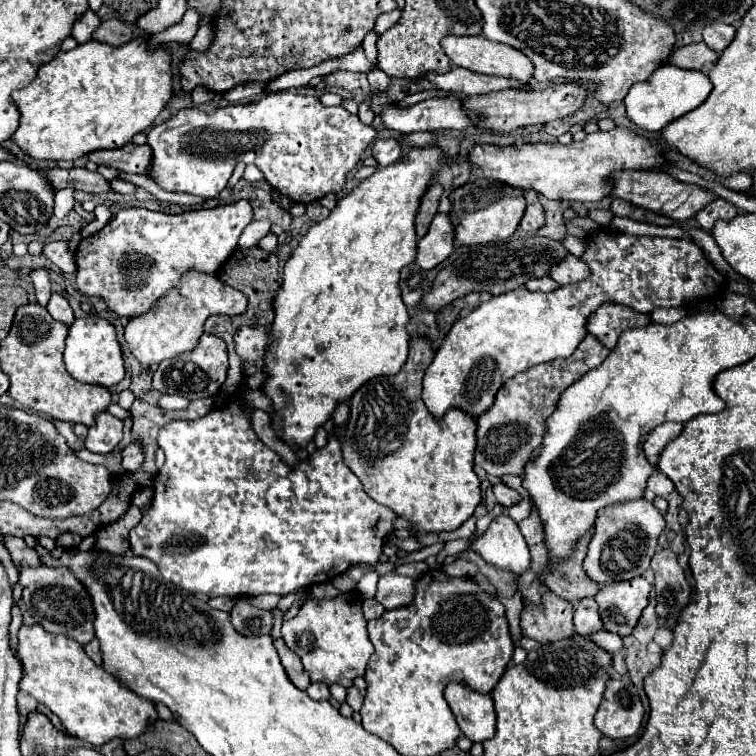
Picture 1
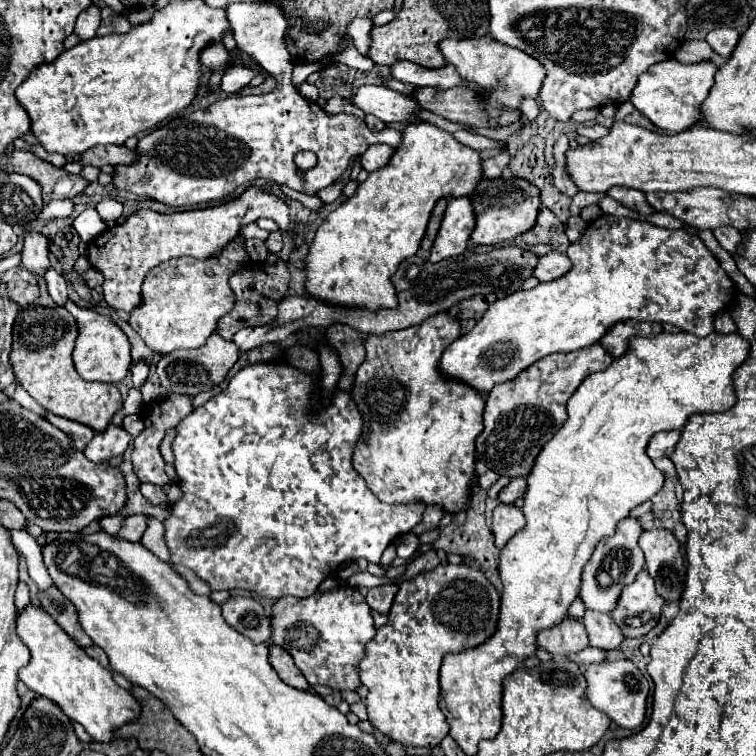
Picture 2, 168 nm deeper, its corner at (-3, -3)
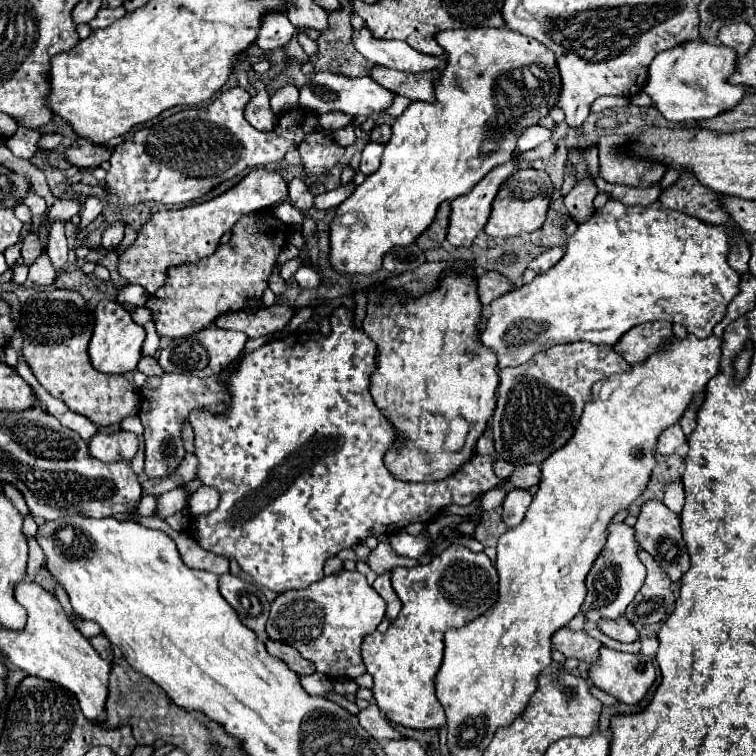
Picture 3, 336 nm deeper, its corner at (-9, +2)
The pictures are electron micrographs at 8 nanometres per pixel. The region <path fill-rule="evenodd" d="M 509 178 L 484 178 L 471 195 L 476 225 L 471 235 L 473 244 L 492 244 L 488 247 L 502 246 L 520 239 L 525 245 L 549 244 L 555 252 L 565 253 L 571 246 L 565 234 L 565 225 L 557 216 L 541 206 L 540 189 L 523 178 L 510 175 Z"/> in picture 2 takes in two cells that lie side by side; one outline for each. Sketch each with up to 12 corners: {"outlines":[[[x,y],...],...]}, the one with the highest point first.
{"outlines":[[[484,178],[471,195],[473,244],[502,246],[533,228],[540,189]],[[546,206],[521,235],[529,246],[549,244],[565,253],[571,246],[565,225]]]}

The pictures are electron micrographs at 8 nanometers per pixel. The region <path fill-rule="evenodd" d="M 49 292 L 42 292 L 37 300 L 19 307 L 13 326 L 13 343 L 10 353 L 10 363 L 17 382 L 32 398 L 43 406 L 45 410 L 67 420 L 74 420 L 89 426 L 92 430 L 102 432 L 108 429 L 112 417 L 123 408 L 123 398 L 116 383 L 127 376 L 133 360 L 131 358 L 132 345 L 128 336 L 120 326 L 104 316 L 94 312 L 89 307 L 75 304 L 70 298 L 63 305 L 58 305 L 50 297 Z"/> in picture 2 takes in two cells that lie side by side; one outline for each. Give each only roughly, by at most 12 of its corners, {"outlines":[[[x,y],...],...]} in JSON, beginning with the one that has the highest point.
{"outlines":[[[49,292],[19,307],[10,363],[45,410],[102,432],[116,384],[83,380],[78,324]],[[63,306],[79,333],[73,364],[90,382],[116,384],[133,365],[128,336],[112,318]]]}

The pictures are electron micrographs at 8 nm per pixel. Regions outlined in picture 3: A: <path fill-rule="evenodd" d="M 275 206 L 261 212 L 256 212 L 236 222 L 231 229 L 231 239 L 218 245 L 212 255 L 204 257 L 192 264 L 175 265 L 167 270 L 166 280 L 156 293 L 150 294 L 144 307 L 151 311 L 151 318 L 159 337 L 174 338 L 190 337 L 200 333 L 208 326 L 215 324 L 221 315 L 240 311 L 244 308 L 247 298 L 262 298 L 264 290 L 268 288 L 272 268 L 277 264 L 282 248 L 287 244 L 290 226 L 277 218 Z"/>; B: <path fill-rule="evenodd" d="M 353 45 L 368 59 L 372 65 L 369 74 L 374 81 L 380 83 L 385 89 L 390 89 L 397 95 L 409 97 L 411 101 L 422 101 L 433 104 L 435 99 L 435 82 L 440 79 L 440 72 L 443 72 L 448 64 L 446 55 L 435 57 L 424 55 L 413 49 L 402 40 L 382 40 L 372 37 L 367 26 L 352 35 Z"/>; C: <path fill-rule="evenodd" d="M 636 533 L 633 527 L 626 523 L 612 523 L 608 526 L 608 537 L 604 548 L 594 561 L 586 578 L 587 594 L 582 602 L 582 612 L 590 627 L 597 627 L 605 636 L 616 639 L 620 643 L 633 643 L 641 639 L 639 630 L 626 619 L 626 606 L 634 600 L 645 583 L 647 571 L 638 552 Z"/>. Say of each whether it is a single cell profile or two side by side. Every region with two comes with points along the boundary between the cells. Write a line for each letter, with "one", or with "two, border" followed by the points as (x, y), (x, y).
A: one
B: two, border (372, 65), (380, 64), (412, 73), (433, 69), (439, 72)
C: two, border (622, 615), (614, 618), (605, 617), (600, 619), (595, 625)

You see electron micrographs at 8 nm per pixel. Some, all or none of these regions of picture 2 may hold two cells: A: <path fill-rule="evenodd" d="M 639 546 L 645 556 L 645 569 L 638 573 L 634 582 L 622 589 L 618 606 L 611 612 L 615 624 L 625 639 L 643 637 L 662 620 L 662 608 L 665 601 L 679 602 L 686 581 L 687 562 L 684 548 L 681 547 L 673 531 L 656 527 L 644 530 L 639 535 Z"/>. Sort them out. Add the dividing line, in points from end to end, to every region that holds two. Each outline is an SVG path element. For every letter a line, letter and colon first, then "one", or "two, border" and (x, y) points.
A: two, border (646, 569), (654, 581), (656, 592), (665, 600)

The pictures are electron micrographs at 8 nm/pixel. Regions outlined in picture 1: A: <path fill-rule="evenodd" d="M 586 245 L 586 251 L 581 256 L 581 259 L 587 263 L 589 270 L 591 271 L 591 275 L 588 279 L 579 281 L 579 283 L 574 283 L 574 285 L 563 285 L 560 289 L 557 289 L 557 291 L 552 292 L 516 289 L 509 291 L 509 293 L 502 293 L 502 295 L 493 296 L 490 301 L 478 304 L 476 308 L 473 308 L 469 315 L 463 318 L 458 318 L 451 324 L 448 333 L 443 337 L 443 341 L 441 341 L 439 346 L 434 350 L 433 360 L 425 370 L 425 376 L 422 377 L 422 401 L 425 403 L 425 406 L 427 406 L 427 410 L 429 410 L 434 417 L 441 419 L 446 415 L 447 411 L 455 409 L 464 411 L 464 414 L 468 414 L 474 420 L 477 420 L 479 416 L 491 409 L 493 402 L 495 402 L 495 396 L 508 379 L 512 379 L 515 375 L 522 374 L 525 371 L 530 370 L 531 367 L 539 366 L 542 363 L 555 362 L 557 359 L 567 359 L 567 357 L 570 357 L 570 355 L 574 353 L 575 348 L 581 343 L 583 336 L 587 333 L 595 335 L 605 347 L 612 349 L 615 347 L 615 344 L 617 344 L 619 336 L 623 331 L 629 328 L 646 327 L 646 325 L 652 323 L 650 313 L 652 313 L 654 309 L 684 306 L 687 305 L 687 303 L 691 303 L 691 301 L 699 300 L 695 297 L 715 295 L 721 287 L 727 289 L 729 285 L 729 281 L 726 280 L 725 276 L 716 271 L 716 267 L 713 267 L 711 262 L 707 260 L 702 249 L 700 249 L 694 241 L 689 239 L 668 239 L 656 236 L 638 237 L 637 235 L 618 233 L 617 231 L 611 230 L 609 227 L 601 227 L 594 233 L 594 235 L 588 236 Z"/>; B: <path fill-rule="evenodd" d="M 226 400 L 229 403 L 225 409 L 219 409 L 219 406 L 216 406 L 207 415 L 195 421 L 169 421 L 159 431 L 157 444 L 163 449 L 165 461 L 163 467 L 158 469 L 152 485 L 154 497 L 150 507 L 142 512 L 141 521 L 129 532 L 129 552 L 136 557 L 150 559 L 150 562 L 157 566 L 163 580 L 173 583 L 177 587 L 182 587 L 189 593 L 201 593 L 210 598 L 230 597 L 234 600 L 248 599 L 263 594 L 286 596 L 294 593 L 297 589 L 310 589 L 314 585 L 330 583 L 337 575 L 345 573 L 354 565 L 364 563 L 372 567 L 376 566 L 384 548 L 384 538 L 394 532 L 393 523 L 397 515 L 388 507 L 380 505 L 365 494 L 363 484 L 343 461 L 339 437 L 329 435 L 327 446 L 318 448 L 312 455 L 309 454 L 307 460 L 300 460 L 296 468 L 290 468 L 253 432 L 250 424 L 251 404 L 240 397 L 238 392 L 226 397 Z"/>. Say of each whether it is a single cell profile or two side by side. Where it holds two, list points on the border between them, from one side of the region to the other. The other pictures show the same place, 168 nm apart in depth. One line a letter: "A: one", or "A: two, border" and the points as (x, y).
A: two, border (649, 314), (636, 311), (621, 302), (605, 301), (587, 318), (585, 327), (588, 332)
B: one

